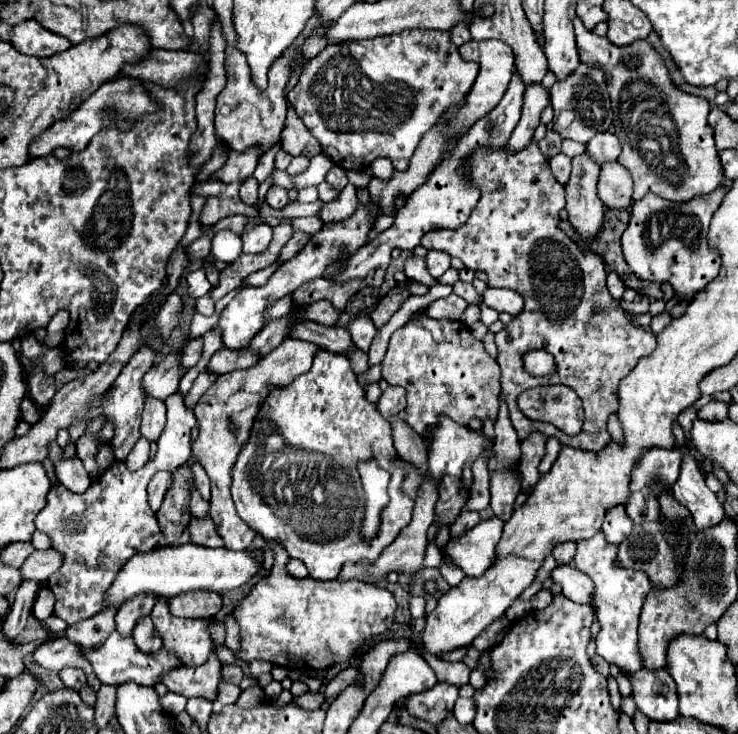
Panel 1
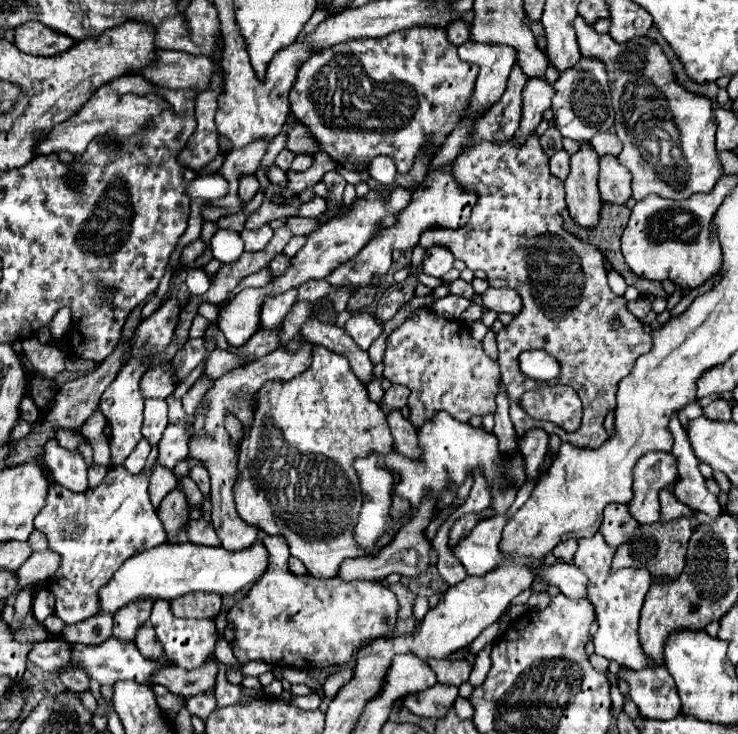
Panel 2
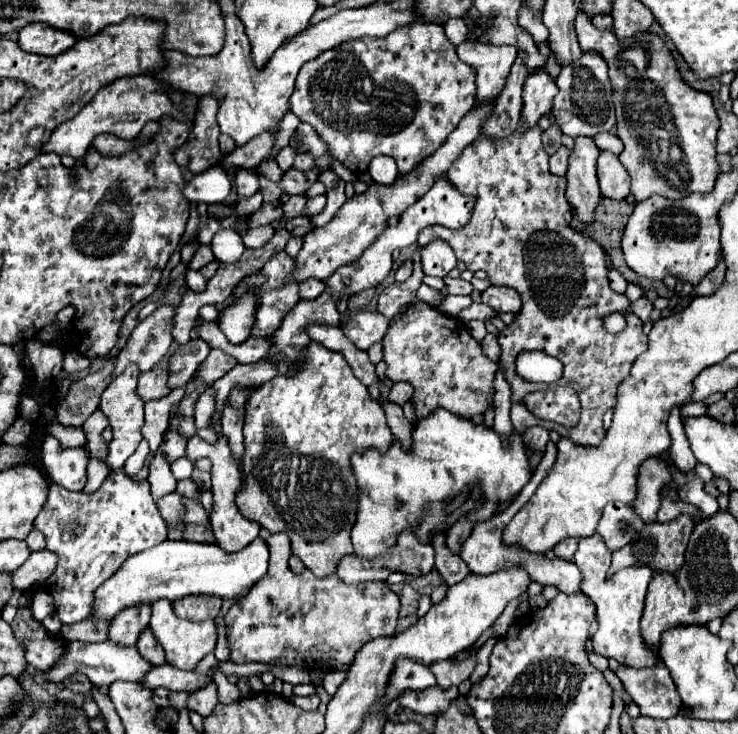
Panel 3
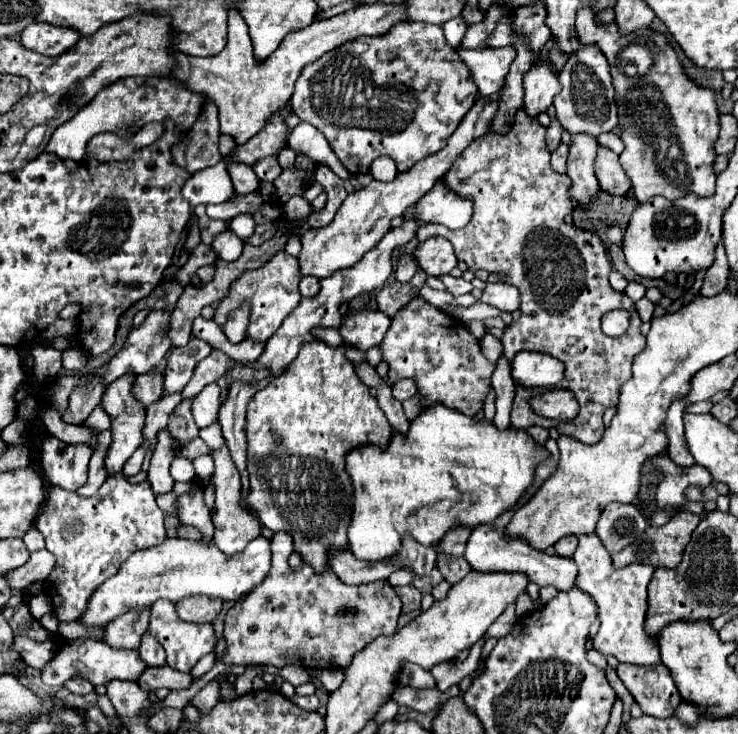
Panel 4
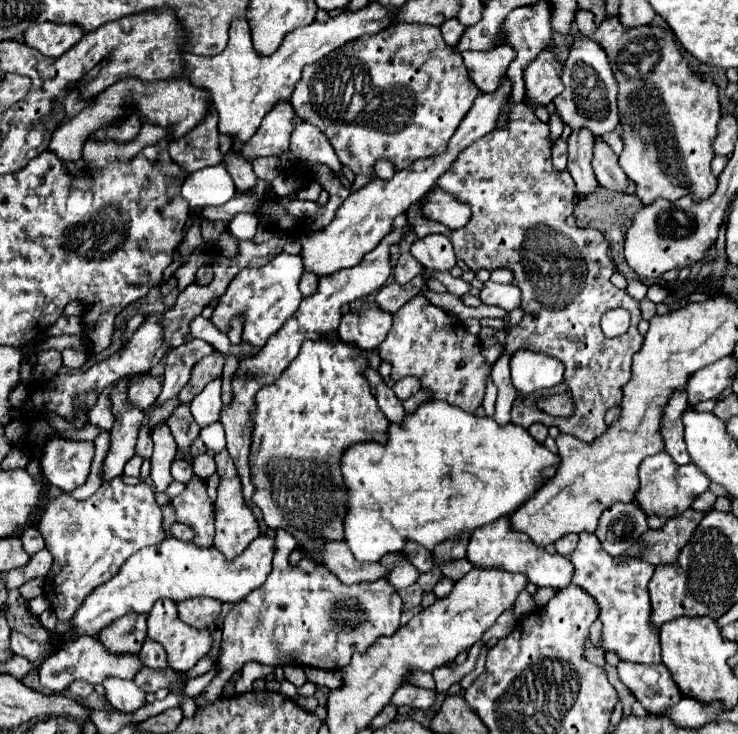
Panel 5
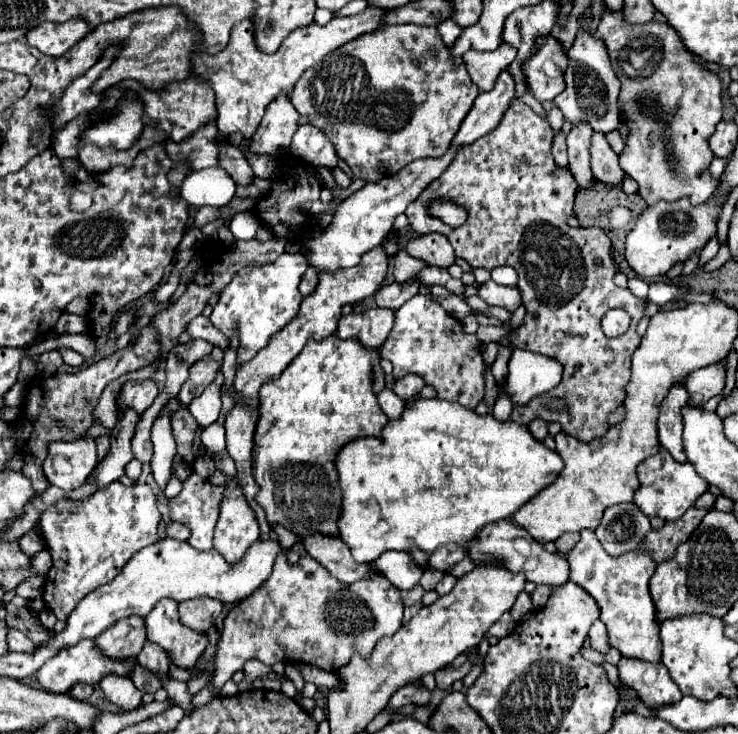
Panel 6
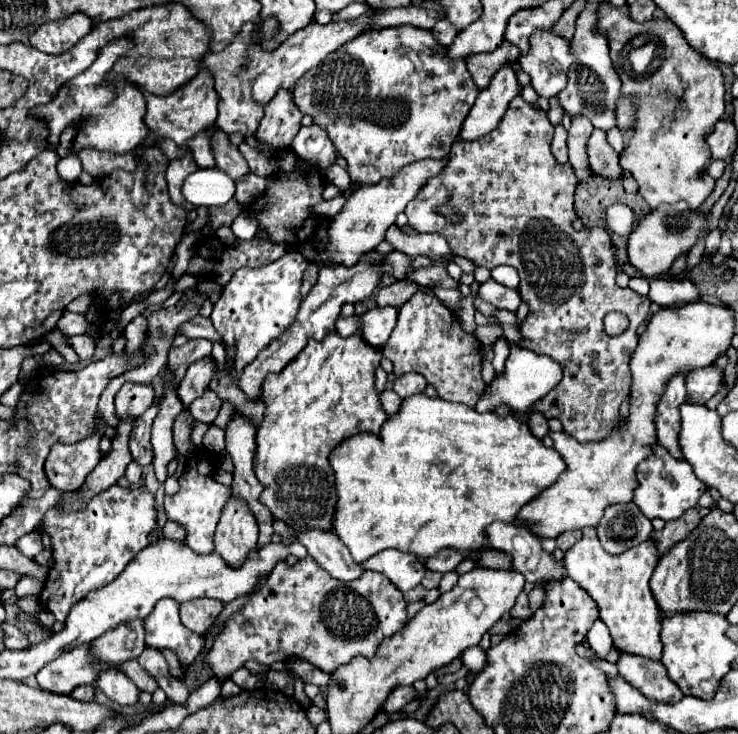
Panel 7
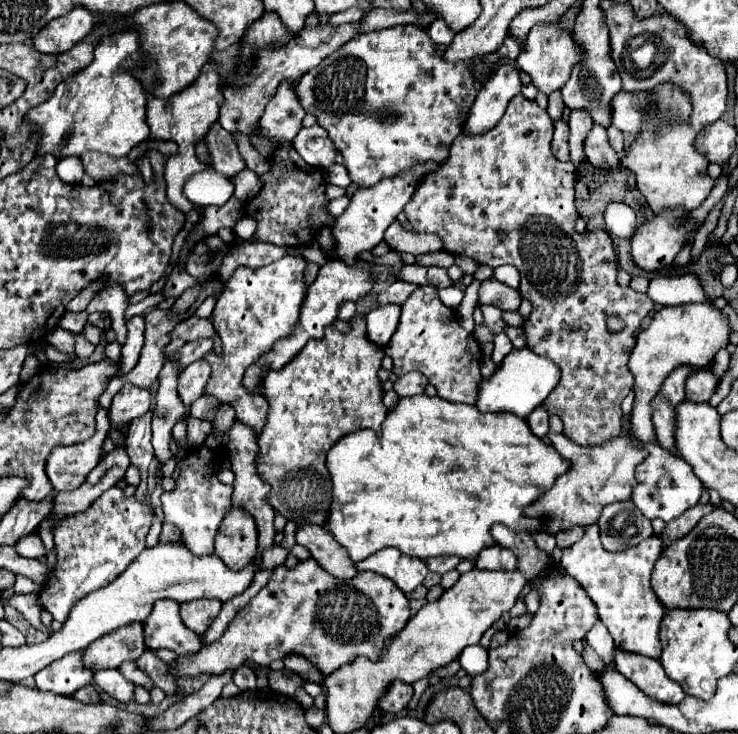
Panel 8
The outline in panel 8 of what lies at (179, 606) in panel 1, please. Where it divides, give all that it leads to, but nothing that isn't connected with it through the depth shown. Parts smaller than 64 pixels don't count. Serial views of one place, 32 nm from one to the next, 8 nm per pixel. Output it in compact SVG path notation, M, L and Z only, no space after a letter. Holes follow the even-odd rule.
M192 600L188 604L180 604L180 616L184 626L202 636L210 628L212 620L218 616L220 608L220 600Z

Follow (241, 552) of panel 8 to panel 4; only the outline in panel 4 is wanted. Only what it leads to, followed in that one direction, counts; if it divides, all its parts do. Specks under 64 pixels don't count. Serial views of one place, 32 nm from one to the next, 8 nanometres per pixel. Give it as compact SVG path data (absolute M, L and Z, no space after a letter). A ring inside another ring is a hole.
M194 438L184 446L182 456L186 456L188 460L194 460L198 456L212 456L214 460L214 474L212 474L212 482L214 482L214 490L216 490L216 502L212 508L212 522L214 522L214 544L228 556L242 552L254 538L260 536L260 522L250 516L242 506L240 506L240 496L242 496L242 486L240 486L240 474L236 470L236 464L230 458L228 446L222 444L218 450L212 450L202 438Z

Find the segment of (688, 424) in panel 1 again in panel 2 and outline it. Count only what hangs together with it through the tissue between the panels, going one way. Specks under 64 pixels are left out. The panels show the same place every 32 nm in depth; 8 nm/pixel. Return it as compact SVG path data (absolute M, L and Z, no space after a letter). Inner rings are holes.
M694 402L694 404L688 404L686 408L682 408L678 412L678 416L680 416L680 424L684 424L688 428L688 420L694 420L696 416L702 416L702 408Z

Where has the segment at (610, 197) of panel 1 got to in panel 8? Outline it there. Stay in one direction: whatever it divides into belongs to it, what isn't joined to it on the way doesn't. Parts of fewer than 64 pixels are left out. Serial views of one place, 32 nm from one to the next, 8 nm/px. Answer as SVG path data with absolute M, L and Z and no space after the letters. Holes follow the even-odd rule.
M594 126L584 142L584 150L588 156L588 162L602 170L602 172L614 172L618 168L618 154L612 150L608 138L606 138L606 130L600 126Z

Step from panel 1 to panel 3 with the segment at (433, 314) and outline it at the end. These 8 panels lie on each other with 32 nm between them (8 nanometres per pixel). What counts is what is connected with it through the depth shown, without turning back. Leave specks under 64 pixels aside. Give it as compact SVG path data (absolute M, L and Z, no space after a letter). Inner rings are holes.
M448 296L446 302L442 300L442 302L436 306L436 310L438 310L440 314L444 314L444 316L455 318L461 310L469 307L472 303L473 299L470 298L470 296Z

